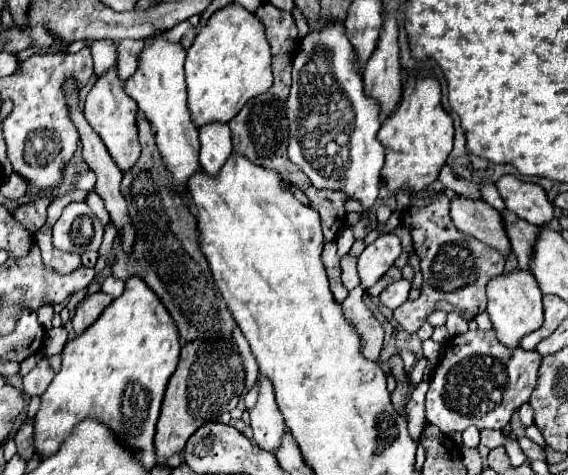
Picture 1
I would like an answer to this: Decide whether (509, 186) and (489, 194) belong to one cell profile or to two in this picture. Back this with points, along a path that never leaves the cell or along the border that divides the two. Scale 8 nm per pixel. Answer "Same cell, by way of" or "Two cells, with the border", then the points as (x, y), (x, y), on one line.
Two cells, with the border (493, 184), (497, 187), (497, 190), (499, 191), (499, 194), (501, 195), (503, 202), (505, 203), (506, 209)

